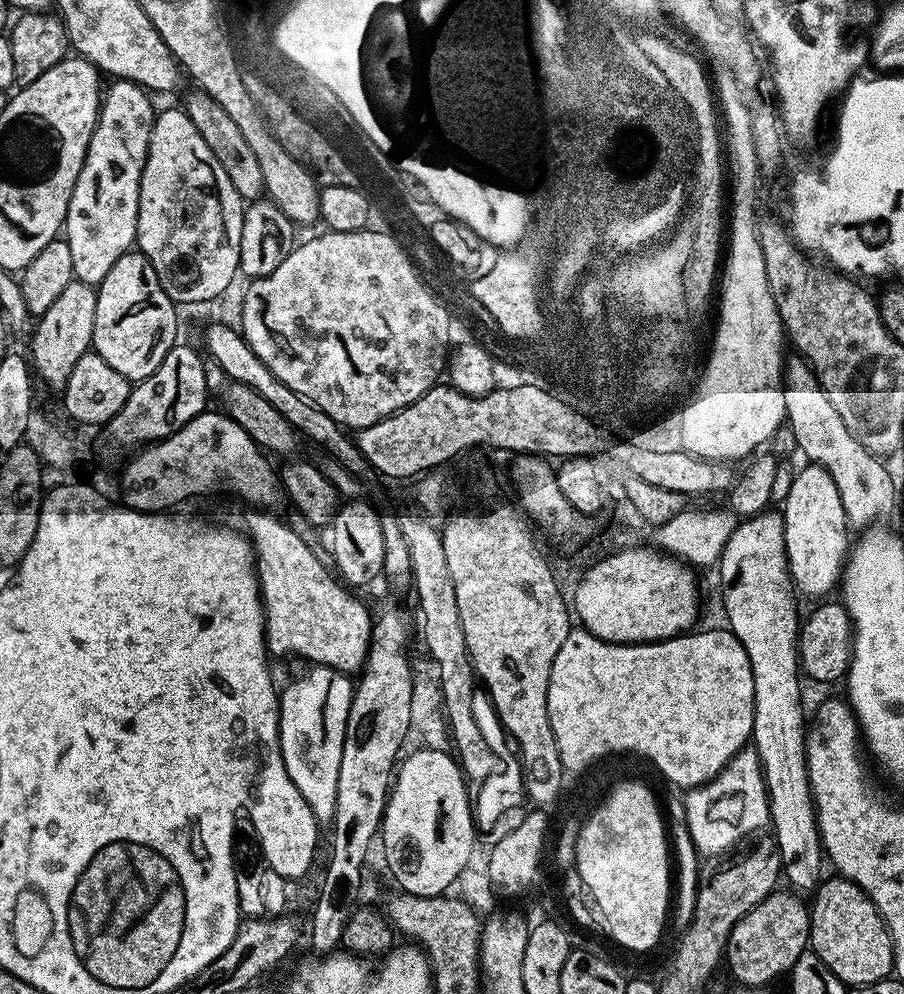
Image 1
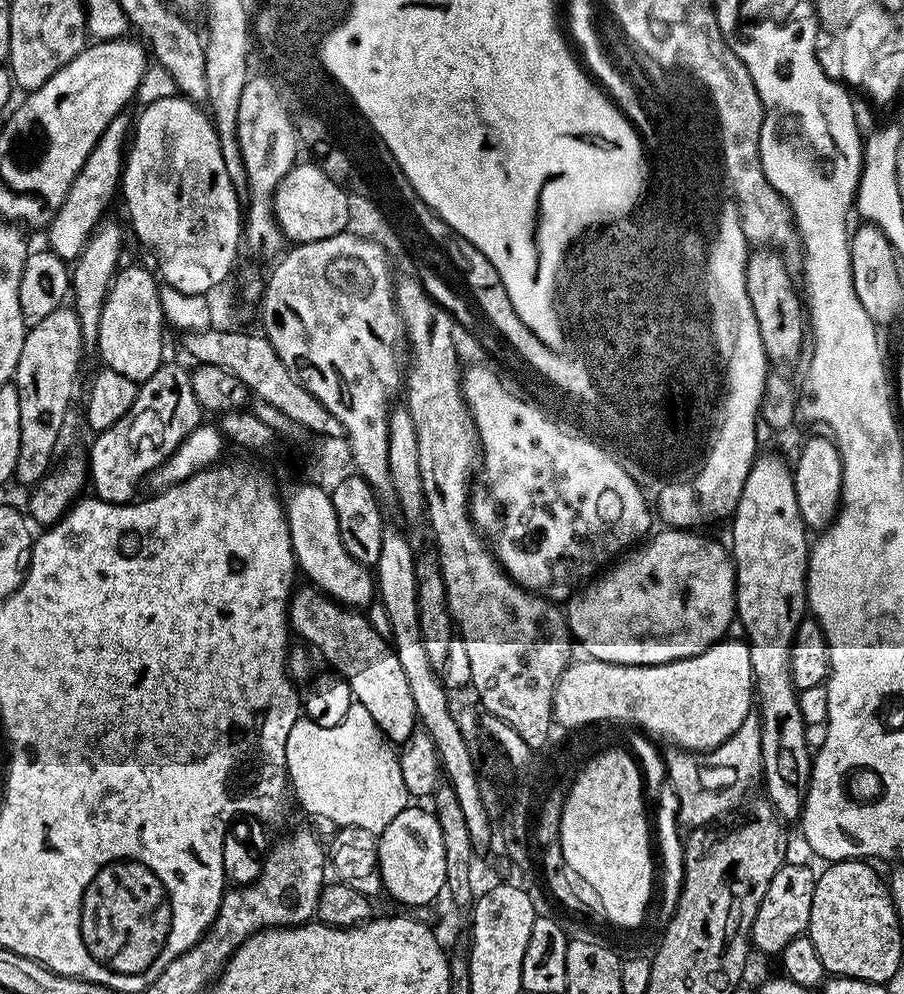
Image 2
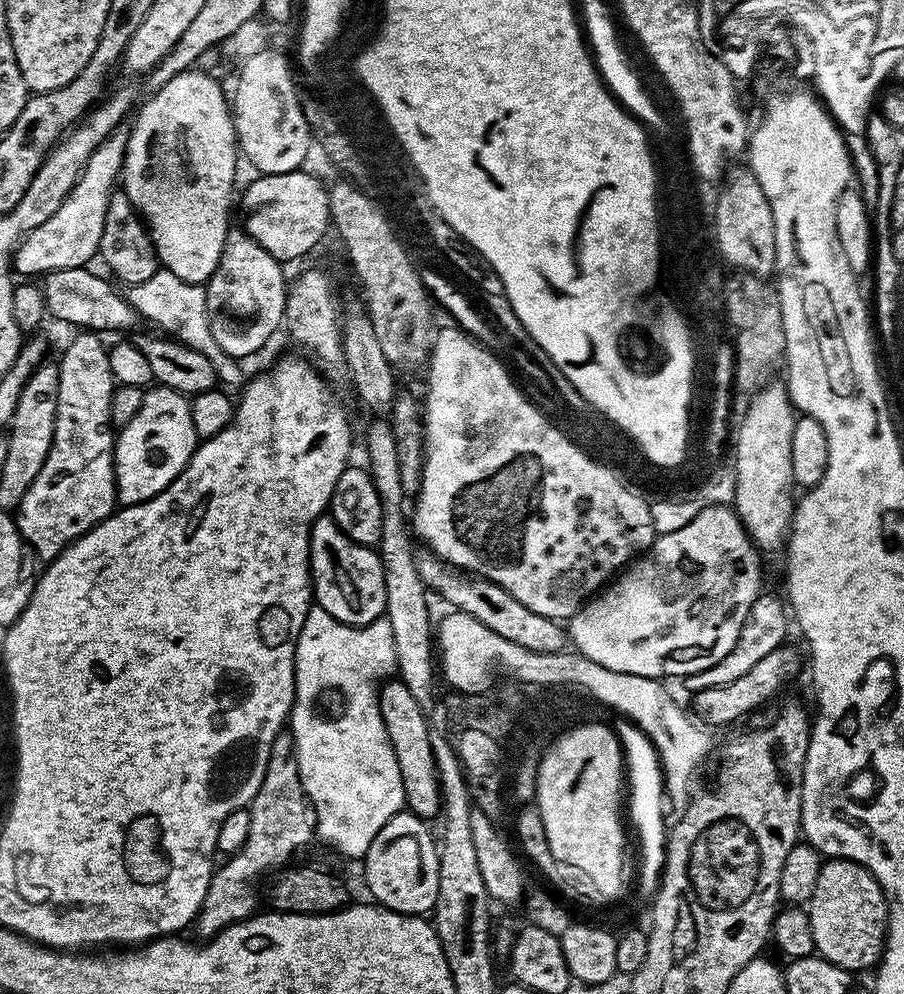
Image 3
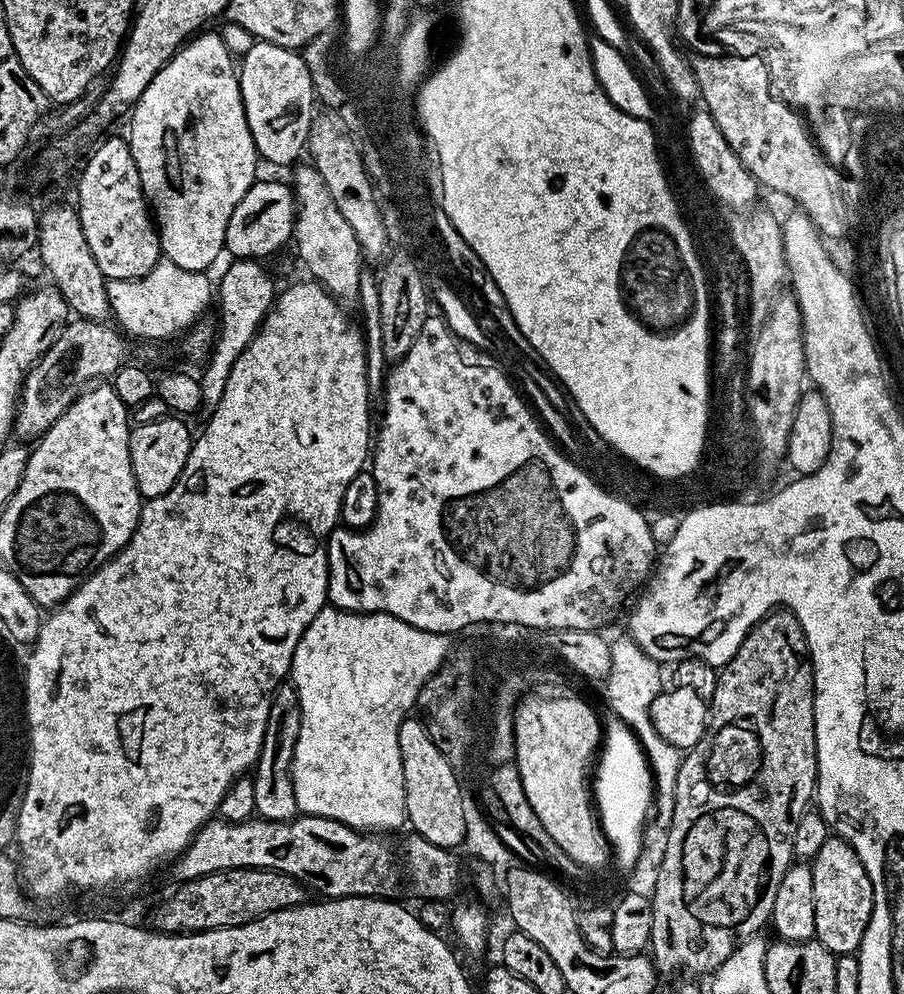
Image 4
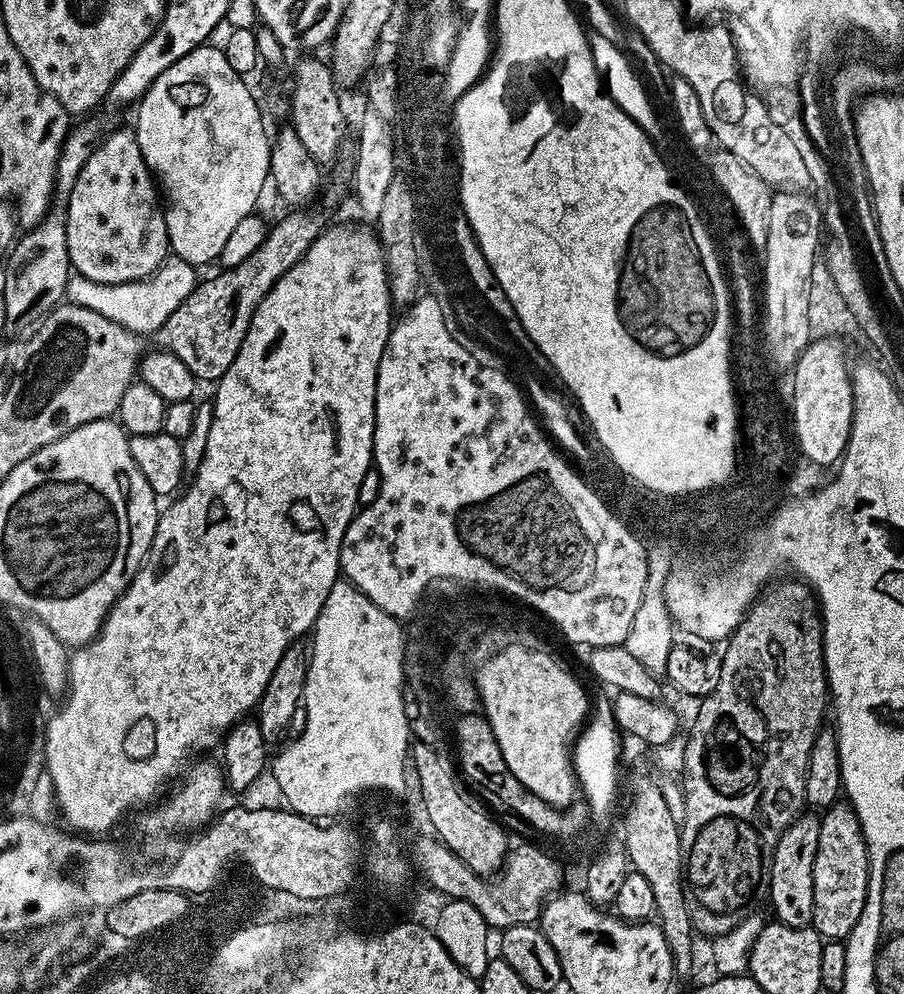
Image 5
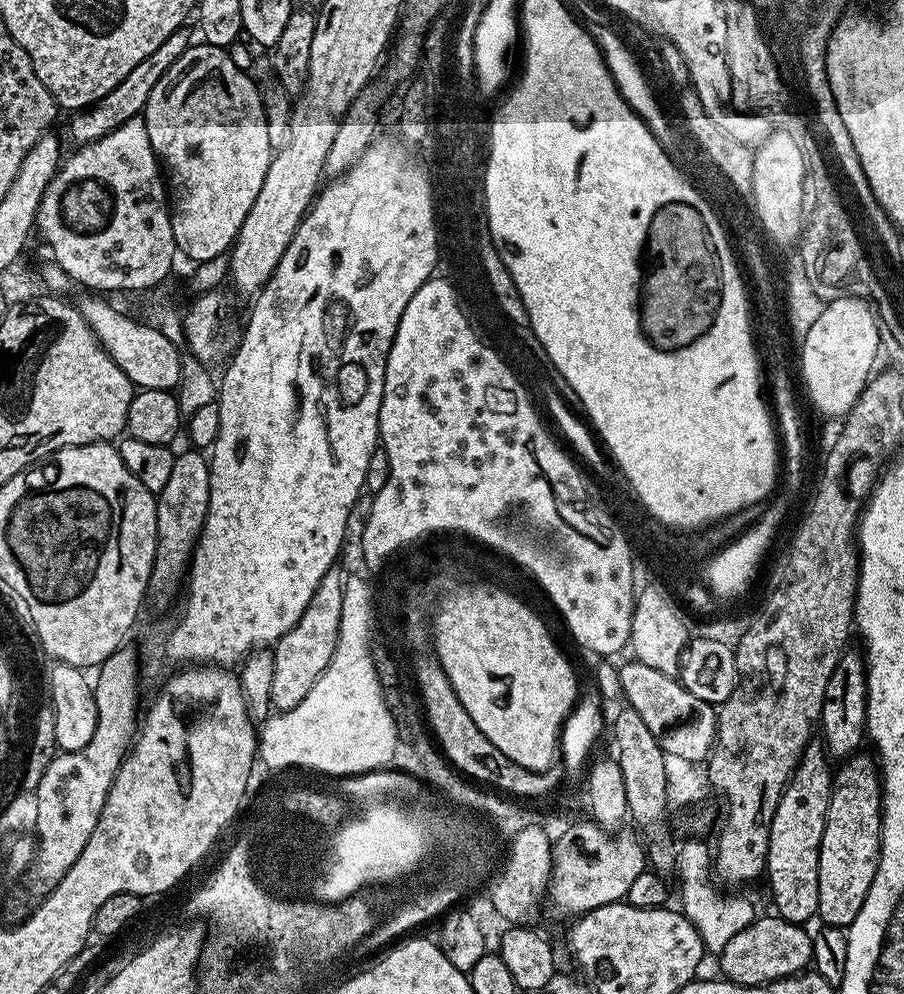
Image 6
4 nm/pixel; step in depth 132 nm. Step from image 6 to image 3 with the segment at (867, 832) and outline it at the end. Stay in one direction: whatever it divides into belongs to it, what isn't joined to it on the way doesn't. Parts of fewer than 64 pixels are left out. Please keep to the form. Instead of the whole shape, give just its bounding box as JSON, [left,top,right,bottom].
[806,859,888,974]

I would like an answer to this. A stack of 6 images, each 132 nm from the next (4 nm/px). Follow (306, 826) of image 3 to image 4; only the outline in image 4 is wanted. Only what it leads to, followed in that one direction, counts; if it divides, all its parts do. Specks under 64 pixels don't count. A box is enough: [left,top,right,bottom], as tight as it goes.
[252,682,302,820]

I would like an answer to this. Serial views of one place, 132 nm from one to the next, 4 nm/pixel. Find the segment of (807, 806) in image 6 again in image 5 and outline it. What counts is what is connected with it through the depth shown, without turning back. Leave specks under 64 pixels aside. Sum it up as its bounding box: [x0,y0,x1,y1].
[770,814,820,928]

